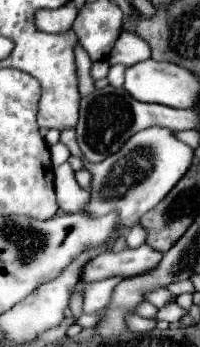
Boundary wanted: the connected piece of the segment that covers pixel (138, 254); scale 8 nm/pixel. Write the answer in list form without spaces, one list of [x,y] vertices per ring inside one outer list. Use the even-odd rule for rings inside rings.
[[[143,244],[139,248],[127,248],[123,252],[103,252],[97,258],[93,258],[93,262],[89,262],[89,266],[85,266],[85,270],[81,272],[81,282],[95,282],[95,280],[103,280],[107,276],[135,276],[135,274],[143,274],[153,270],[153,266],[157,266],[157,262],[161,262],[163,252],[153,250],[149,244]]]

